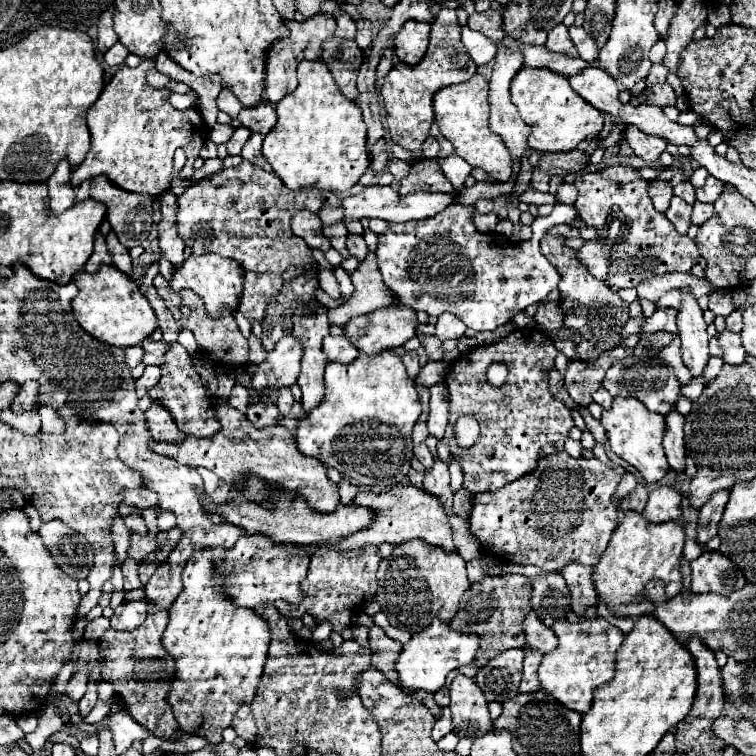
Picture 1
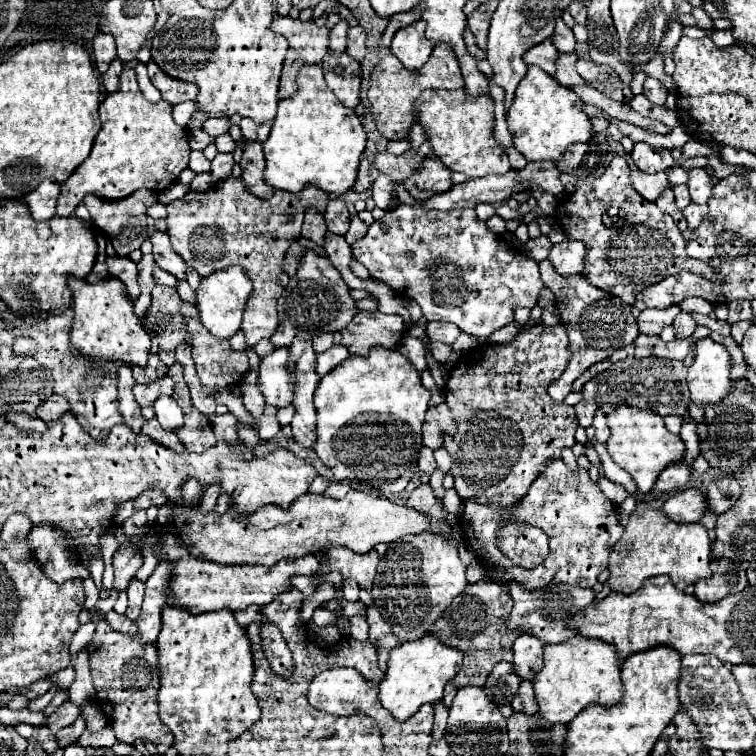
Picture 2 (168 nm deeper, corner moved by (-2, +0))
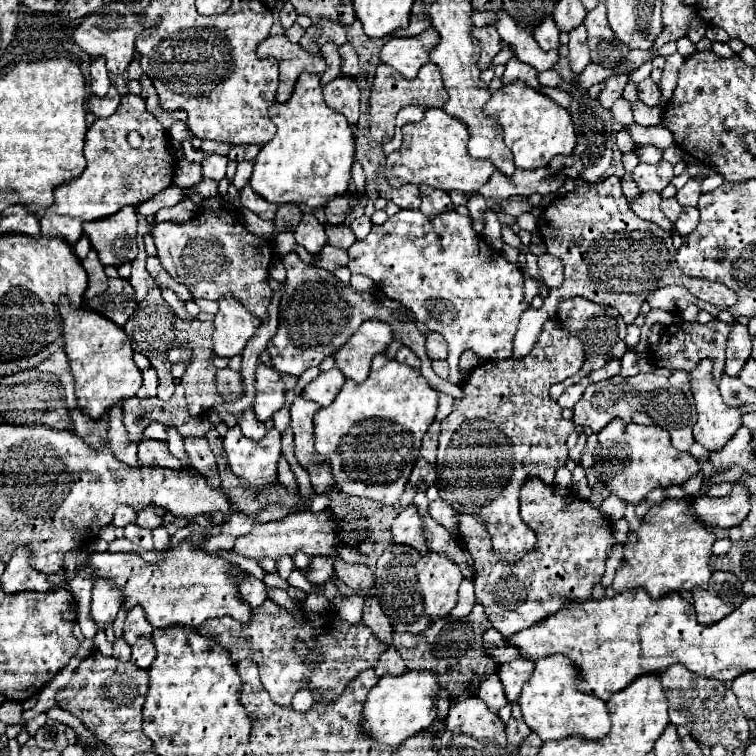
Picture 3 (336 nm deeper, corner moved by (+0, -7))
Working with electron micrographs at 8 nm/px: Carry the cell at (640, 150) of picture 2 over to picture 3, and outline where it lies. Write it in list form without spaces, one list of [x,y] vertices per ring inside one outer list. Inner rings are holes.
[[[665,159],[651,165],[651,163],[639,163],[633,171],[633,179],[639,187],[639,191],[655,191],[661,193],[673,179],[673,165]]]

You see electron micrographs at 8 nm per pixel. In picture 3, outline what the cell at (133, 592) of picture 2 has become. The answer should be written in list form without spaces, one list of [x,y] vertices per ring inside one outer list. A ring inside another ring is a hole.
[[[133,609],[127,619],[125,619],[125,631],[123,631],[123,639],[127,641],[127,645],[133,645],[139,637],[149,637],[153,633],[151,625],[147,625],[147,619],[143,617],[141,609]]]

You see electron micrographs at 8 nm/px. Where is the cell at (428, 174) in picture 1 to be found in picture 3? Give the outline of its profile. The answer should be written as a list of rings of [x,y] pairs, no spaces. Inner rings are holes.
[[[421,185],[419,191],[421,191],[421,207],[419,209],[425,217],[439,217],[439,215],[455,209],[455,205],[449,199],[449,193],[443,193],[439,189],[431,189],[427,185]]]

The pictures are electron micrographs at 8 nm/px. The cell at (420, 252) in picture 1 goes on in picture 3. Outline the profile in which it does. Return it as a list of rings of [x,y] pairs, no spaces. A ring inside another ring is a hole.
[[[399,211],[389,217],[383,225],[373,225],[371,233],[355,241],[349,249],[349,271],[367,275],[375,285],[389,297],[401,301],[415,313],[415,319],[427,325],[429,331],[437,331],[445,337],[449,345],[446,361],[451,367],[451,383],[460,382],[459,357],[463,351],[471,349],[477,357],[491,359],[511,359],[513,357],[513,337],[521,313],[529,307],[523,295],[521,269],[509,263],[499,251],[485,243],[471,227],[471,217],[459,215],[457,211],[445,213],[443,217],[423,217],[421,211]]]

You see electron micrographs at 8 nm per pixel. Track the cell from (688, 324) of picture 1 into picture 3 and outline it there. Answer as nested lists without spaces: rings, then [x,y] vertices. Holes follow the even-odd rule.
[[[703,361],[695,371],[691,371],[691,383],[693,383],[693,395],[695,395],[695,407],[697,407],[697,425],[693,427],[693,437],[697,443],[701,443],[707,451],[721,451],[727,441],[735,435],[735,431],[741,427],[741,413],[737,409],[727,409],[713,377],[711,377],[713,363]]]

